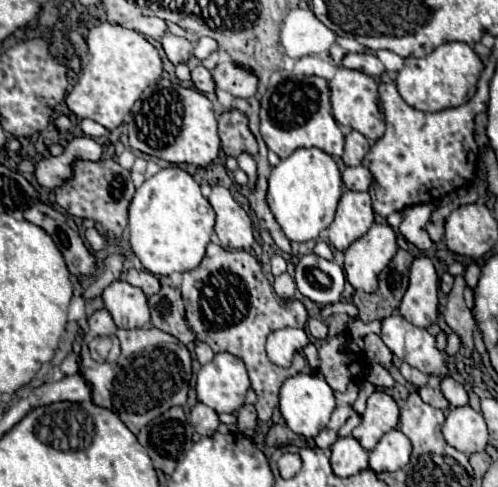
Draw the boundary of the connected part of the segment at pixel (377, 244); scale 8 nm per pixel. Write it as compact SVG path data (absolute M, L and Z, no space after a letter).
M374 224L344 250L344 274L354 290L374 292L378 274L396 254L396 234L388 224Z

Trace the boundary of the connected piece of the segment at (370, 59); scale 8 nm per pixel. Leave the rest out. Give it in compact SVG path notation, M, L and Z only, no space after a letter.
M364 52L364 54L346 54L342 60L342 66L352 68L352 70L360 70L368 76L378 76L384 72L384 64L376 58L376 54L372 52Z

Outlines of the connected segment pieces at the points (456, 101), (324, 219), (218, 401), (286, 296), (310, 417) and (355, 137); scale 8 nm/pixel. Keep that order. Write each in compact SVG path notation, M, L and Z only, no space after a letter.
M446 42L424 58L406 58L404 68L398 72L396 88L398 88L400 96L404 98L404 102L408 106L412 106L416 110L424 110L424 112L440 112L444 108L460 106L460 104L468 102L472 98L472 94L476 90L476 80L478 80L480 70L482 70L482 60L474 54L474 50L468 44L464 44L464 42Z
M298 148L294 154L280 160L280 164L272 168L266 202L290 242L308 242L316 240L318 234L330 226L342 186L340 170L326 152L318 148Z
M216 354L212 362L204 364L196 376L198 400L214 412L234 414L250 388L246 366L232 354Z
M282 274L276 278L274 282L274 290L276 294L282 298L282 300L292 300L294 298L294 292L296 292L296 284L294 284L294 278L290 274Z
M300 372L296 376L290 376L282 382L280 386L280 394L278 394L278 408L280 414L286 422L286 426L304 438L316 438L318 432L322 432L332 416L332 410L336 408L336 398L334 398L334 390L326 384L326 380L320 374L312 374L312 372Z
M354 130L350 134L346 134L344 140L346 140L344 142L344 154L342 154L344 164L360 166L362 164L362 158L368 152L368 140L360 132L354 132Z

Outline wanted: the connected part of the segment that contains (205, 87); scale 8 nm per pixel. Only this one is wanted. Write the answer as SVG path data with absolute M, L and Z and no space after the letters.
M202 64L192 68L192 82L194 82L194 88L200 90L200 92L214 92L212 76L210 76L210 72Z

